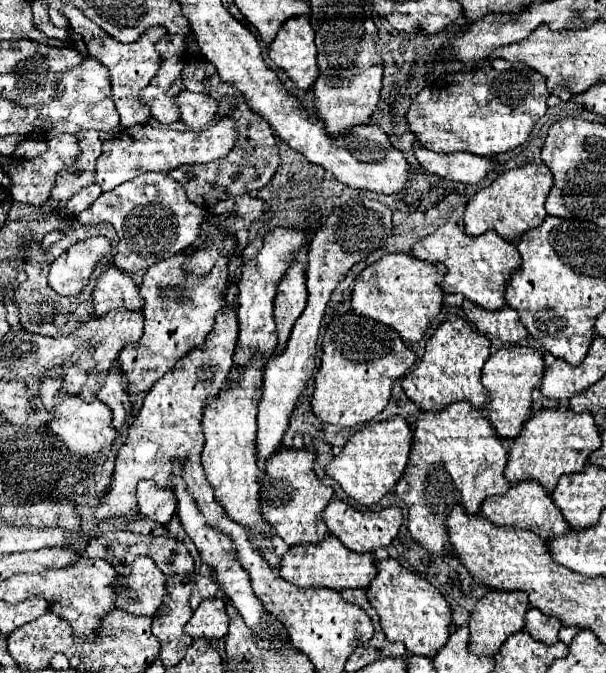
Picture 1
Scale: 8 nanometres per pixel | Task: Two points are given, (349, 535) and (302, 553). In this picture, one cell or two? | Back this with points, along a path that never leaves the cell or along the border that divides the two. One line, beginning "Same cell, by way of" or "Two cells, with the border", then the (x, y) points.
Two cells, with the border (329, 533), (331, 533), (335, 538), (338, 538), (349, 550), (353, 550), (353, 552), (373, 553)

